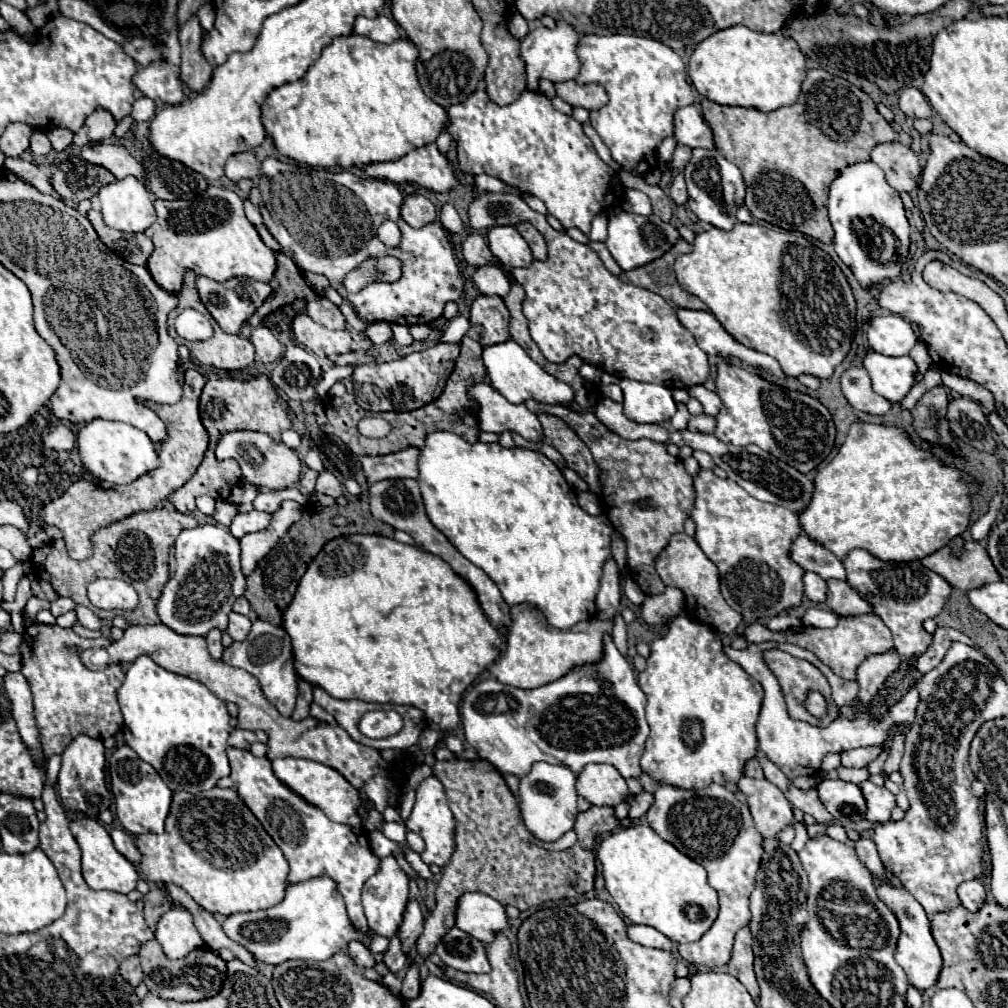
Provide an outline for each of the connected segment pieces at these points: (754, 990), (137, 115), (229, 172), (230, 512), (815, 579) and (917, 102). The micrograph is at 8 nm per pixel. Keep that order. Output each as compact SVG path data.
M742 928L736 934L734 940L734 950L732 950L732 958L728 962L728 974L732 974L734 978L738 978L750 992L752 998L758 998L760 988L756 982L756 974L752 968L754 962L754 954L752 954L752 934L750 928Z
M142 96L142 98L138 98L138 100L134 102L134 106L132 106L132 114L130 114L130 116L134 118L134 122L148 122L148 120L152 120L154 112L156 112L154 100Z
M240 152L228 158L226 162L226 176L232 182L238 182L242 178L258 178L260 176L260 162L252 152Z
M218 500L216 502L216 510L214 510L214 514L212 514L212 518L218 522L218 524L222 524L222 526L228 526L230 524L230 520L236 516L236 506L234 504L230 504L230 502L224 502L224 500Z
M806 572L804 574L804 592L812 602L824 602L826 600L826 592L828 592L826 580L820 578L814 572Z
M916 88L900 90L900 110L910 118L932 118L932 106L926 102L924 94Z

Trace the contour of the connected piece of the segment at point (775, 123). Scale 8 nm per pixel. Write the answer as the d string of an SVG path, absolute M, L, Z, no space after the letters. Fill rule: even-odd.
M822 68L808 70L808 76L802 84L800 98L792 106L784 106L770 114L762 114L754 108L722 106L722 104L714 104L712 100L702 98L702 114L714 132L716 150L726 160L736 164L744 176L744 184L746 184L744 204L750 210L750 214L758 220L770 222L784 230L802 232L824 244L832 244L834 240L834 230L830 226L828 210L826 210L828 188L834 176L838 176L838 172L846 164L870 160L870 150L876 144L898 140L898 134L878 114L876 104L872 102L868 94L864 94L860 88L856 88L848 80L834 76Z

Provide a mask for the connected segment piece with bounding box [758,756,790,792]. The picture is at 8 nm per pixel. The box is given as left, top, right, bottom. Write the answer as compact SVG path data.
M760 756L758 760L760 760L760 764L762 764L762 770L764 770L766 780L770 780L770 782L776 784L782 792L786 792L786 788L790 788L790 780L786 780L786 774L784 774L780 768L776 768L766 756Z

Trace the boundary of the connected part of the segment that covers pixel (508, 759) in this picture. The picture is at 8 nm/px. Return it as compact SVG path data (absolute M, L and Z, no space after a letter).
M604 634L604 650L602 658L592 664L574 666L566 676L544 684L540 688L522 690L504 686L494 678L482 680L474 684L462 698L462 724L464 734L470 746L476 748L480 758L494 764L502 774L516 774L526 776L532 764L538 760L550 764L564 764L574 774L580 774L586 764L610 764L614 766L624 778L638 778L640 770L640 756L644 752L644 742L650 734L650 728L644 718L646 696L640 690L634 670L628 660L616 650L612 636Z

